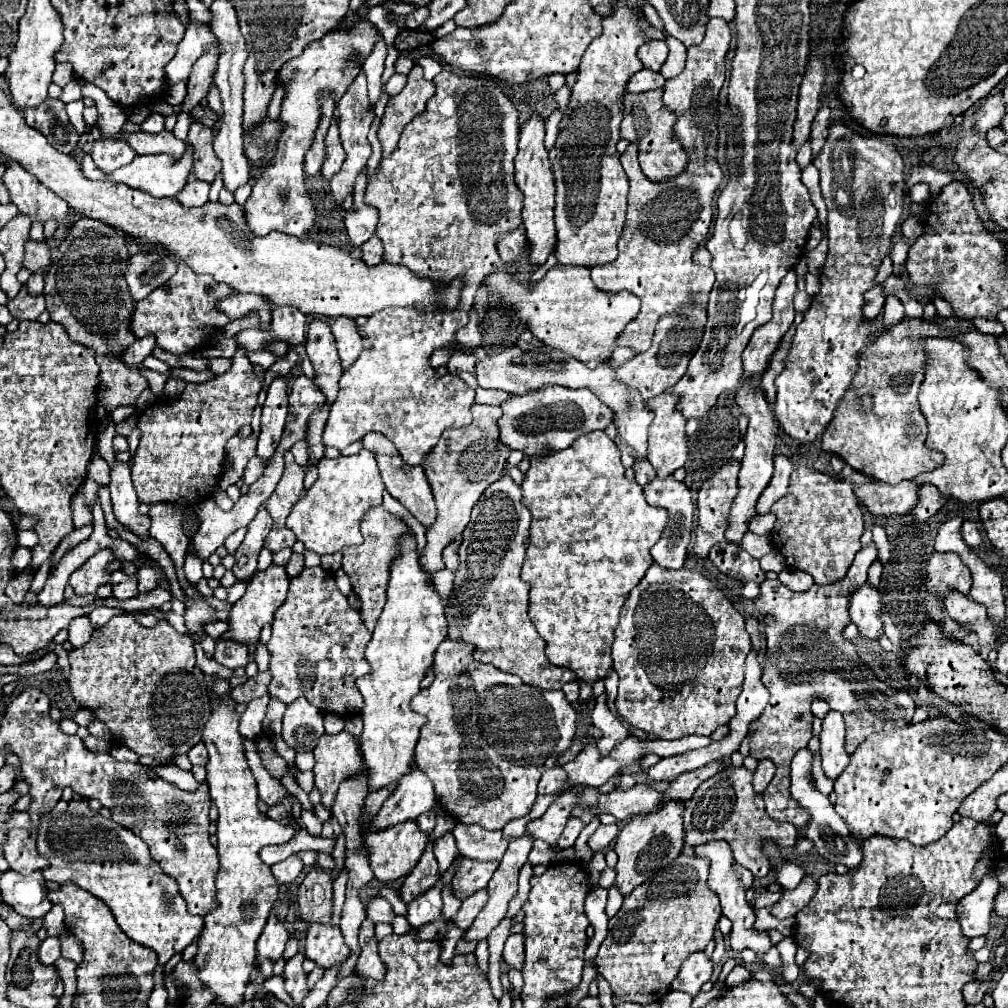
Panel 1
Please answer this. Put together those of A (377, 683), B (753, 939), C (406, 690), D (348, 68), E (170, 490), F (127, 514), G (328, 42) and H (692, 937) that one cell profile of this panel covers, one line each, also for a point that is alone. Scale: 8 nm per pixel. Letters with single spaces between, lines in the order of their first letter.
A C
B
D G
E
F
H

